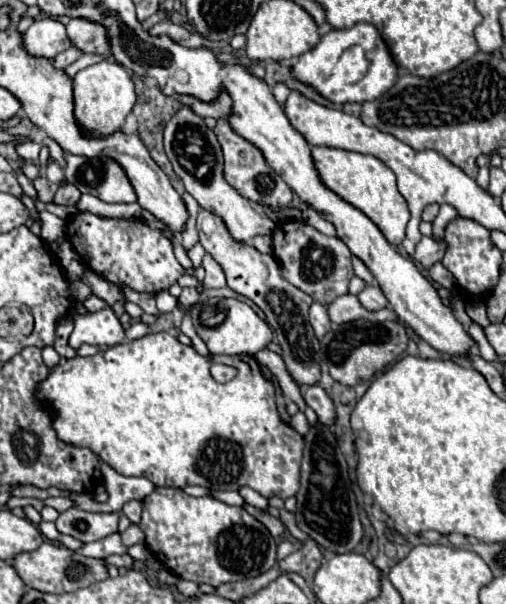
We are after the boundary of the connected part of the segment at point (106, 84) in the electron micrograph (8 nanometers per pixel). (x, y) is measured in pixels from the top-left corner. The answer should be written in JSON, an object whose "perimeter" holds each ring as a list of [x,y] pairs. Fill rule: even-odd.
{"perimeter":[[[104,60],[88,66],[74,76],[74,116],[86,136],[104,138],[122,130],[126,116],[136,102],[134,82],[122,64]]]}

